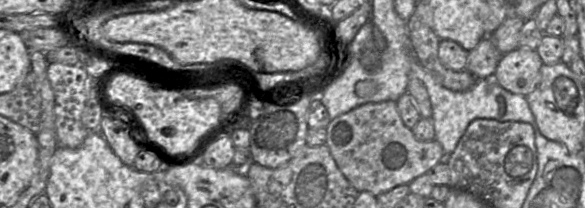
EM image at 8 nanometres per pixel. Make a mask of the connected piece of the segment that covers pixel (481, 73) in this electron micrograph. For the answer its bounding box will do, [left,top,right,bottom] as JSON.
[466,36,501,79]

